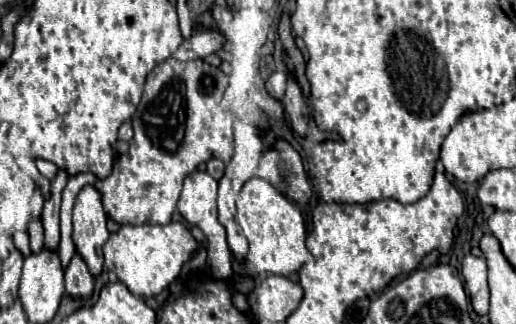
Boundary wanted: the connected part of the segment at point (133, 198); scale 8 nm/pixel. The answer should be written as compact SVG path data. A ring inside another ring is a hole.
M166 59L148 73L142 101L136 113L132 115L134 137L128 143L128 151L117 157L108 179L94 183L94 187L102 195L102 205L108 219L116 221L118 225L166 225L170 223L172 213L176 209L184 177L188 177L188 173L192 173L200 163L210 161L212 157L222 159L224 163L230 161L234 149L232 139L234 115L222 109L220 105L226 87L228 77L218 67L208 65L202 59L196 61Z

